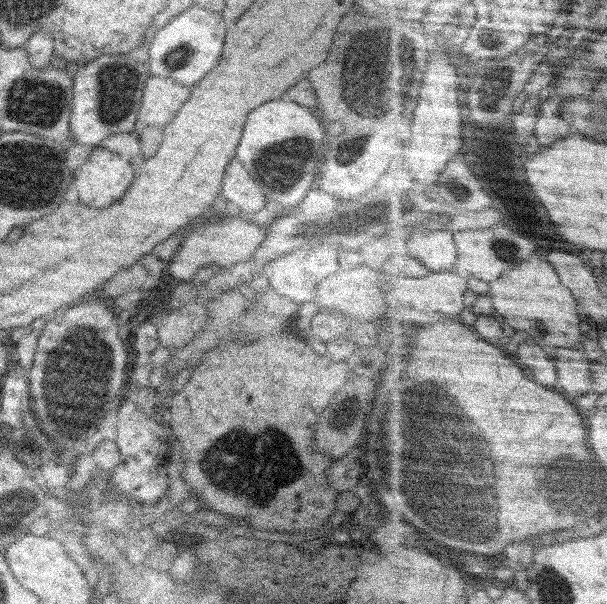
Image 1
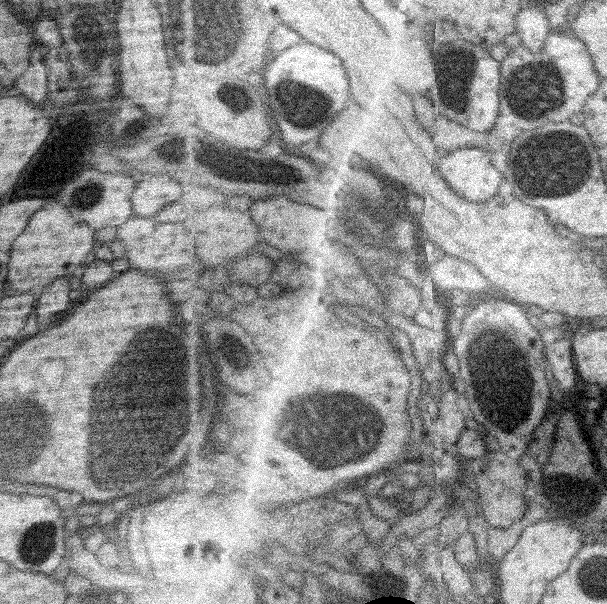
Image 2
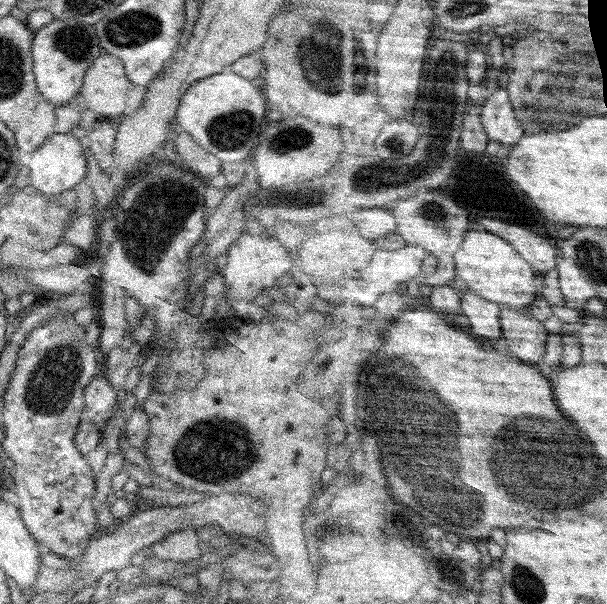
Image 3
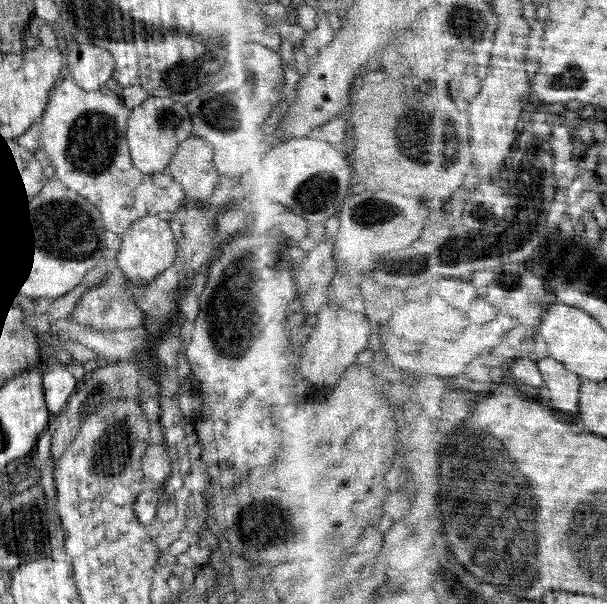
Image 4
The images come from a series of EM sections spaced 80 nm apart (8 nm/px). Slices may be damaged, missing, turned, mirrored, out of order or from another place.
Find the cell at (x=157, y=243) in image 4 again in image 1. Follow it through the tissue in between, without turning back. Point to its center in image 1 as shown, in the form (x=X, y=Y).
(x=101, y=181)

